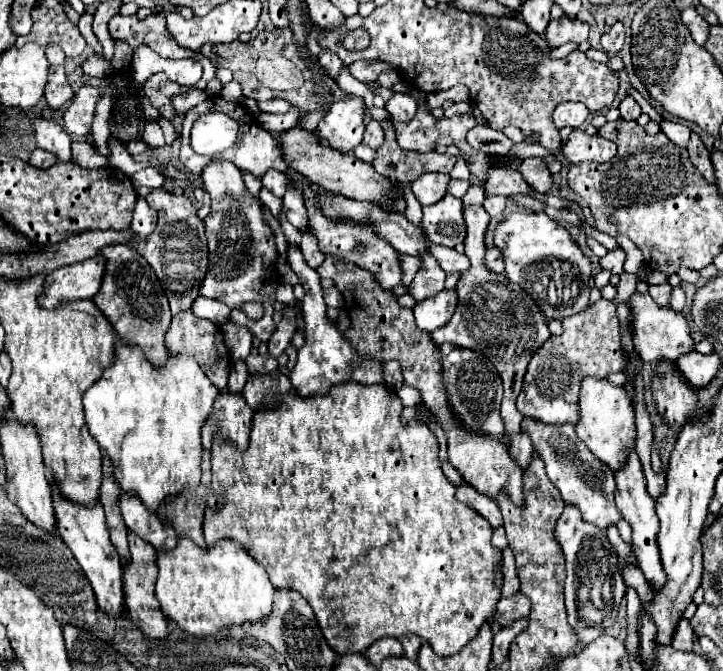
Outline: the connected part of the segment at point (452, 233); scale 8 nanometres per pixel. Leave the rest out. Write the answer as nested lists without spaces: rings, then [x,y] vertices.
[[[446,194],[438,204],[422,208],[422,226],[430,242],[454,248],[466,236],[462,200]]]

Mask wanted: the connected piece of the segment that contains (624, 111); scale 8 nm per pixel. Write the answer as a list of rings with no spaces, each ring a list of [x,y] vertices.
[[[626,96],[626,98],[620,102],[618,110],[620,110],[620,118],[622,118],[622,120],[636,120],[636,118],[642,114],[638,102],[636,102],[632,96]]]

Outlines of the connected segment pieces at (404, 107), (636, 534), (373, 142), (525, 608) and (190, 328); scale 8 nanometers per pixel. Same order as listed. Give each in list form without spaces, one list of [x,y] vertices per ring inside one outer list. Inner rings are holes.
[[[394,94],[386,104],[386,110],[394,122],[410,122],[410,118],[414,118],[416,114],[416,108],[418,106],[414,98],[408,94]]]
[[[632,452],[628,456],[626,466],[622,470],[618,470],[614,476],[616,476],[616,484],[618,484],[616,506],[622,514],[622,518],[632,526],[632,550],[634,550],[634,556],[638,560],[638,568],[642,570],[644,578],[648,582],[654,582],[654,586],[662,586],[662,582],[666,582],[666,574],[662,570],[662,562],[658,562],[658,544],[656,544],[656,538],[654,538],[654,534],[658,532],[658,516],[656,516],[656,510],[654,510],[656,502],[652,500],[652,496],[646,490],[646,480],[644,480],[644,474],[642,474],[638,454]]]
[[[372,120],[368,126],[366,126],[366,134],[364,134],[364,144],[370,146],[372,150],[378,150],[378,146],[382,146],[384,142],[384,132],[380,128],[380,122]]]
[[[518,592],[518,594],[512,594],[510,598],[502,598],[498,602],[498,610],[496,610],[494,620],[500,626],[506,626],[518,618],[526,618],[528,614],[530,614],[530,600],[522,592]]]
[[[192,312],[176,314],[172,318],[170,330],[166,332],[166,346],[168,346],[170,354],[186,354],[186,356],[194,358],[200,364],[200,368],[204,370],[204,374],[214,382],[214,386],[218,386],[218,390],[226,388],[232,358],[230,358],[230,352],[224,344],[222,330],[216,324],[212,324],[210,320],[196,318]]]

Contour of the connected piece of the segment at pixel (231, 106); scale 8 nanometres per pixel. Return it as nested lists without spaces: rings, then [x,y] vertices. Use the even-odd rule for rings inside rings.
[[[210,96],[206,102],[198,104],[194,110],[190,110],[190,112],[184,116],[184,122],[182,122],[180,162],[186,166],[188,172],[192,172],[192,174],[202,174],[202,170],[204,170],[206,164],[208,164],[208,160],[204,162],[204,156],[198,156],[194,150],[190,150],[190,128],[192,128],[192,124],[194,124],[202,114],[206,114],[208,110],[210,110],[210,112],[224,112],[224,114],[228,114],[230,118],[234,118],[236,122],[240,122],[236,144],[234,144],[232,148],[228,148],[226,152],[222,152],[222,154],[220,154],[220,160],[228,160],[228,162],[236,164],[238,170],[248,172],[248,174],[252,174],[252,176],[256,176],[256,178],[262,178],[262,174],[266,174],[266,170],[270,170],[270,168],[280,170],[280,172],[286,172],[288,166],[286,166],[286,162],[284,162],[284,158],[282,158],[282,152],[280,152],[280,148],[278,148],[276,138],[274,138],[270,132],[266,132],[262,126],[258,126],[258,124],[254,122],[254,118],[248,114],[248,110],[246,110],[244,104],[240,104],[240,102],[228,102],[228,100],[224,100],[222,96]]]

